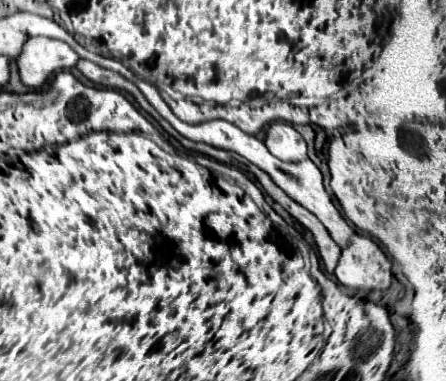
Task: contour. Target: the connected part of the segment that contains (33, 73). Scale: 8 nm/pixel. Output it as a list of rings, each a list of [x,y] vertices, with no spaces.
[[[34,36],[24,42],[20,58],[16,58],[20,80],[30,88],[46,86],[48,78],[60,70],[74,68],[78,54],[62,40]]]

